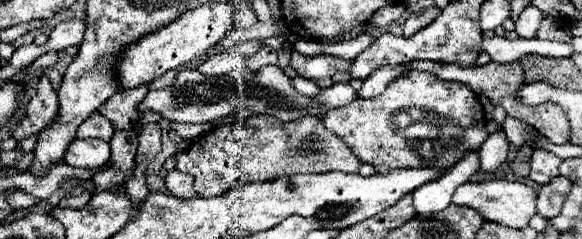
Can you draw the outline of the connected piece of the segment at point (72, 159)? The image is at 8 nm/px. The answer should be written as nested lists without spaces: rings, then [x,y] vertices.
[[[74,139],[66,149],[64,163],[72,167],[100,167],[110,159],[110,147],[102,139]]]

